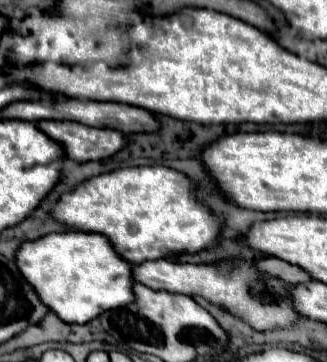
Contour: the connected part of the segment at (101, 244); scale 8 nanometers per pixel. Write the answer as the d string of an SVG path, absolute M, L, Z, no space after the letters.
M56 232L24 242L16 250L16 264L42 302L62 320L70 324L86 324L104 310L130 304L132 294L132 264L116 256L110 242L98 234L86 232Z

